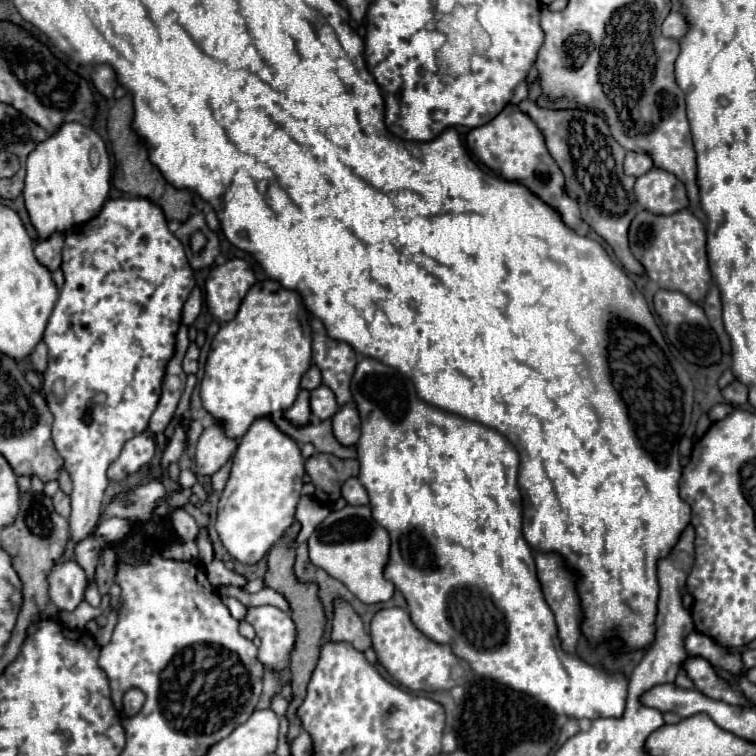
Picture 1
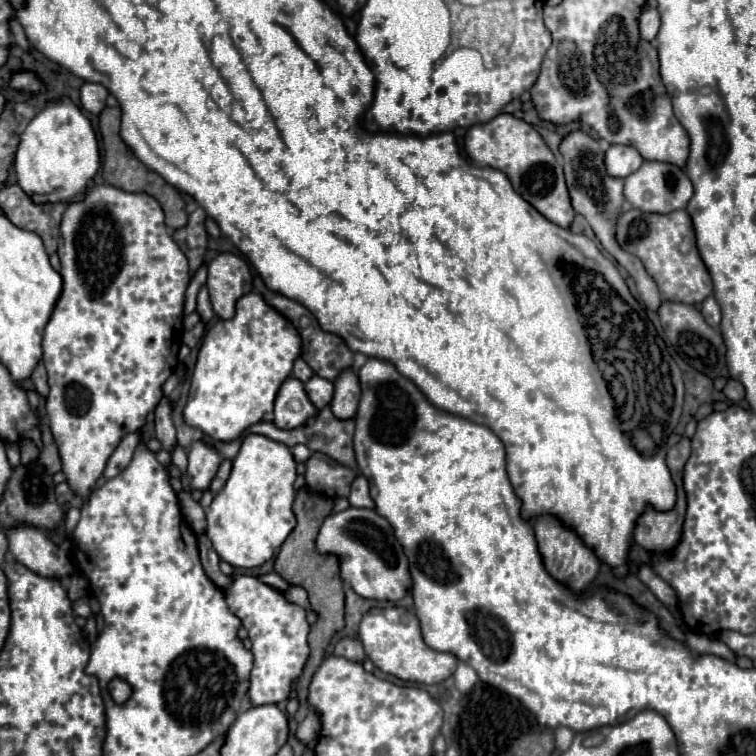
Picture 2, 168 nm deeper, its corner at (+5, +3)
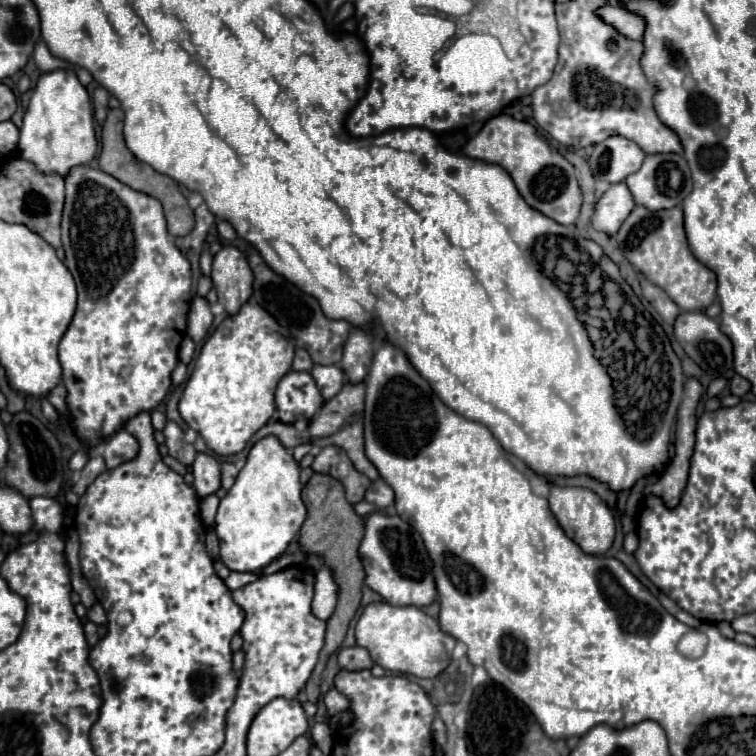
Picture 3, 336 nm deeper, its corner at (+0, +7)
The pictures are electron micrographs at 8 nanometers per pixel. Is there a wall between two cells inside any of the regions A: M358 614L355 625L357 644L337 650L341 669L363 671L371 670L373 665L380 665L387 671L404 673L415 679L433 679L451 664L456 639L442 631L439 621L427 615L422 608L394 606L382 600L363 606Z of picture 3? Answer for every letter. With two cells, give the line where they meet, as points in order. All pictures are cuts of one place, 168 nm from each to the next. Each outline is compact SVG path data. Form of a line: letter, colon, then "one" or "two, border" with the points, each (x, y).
A: two, border (357, 643), (367, 650), (375, 664)

